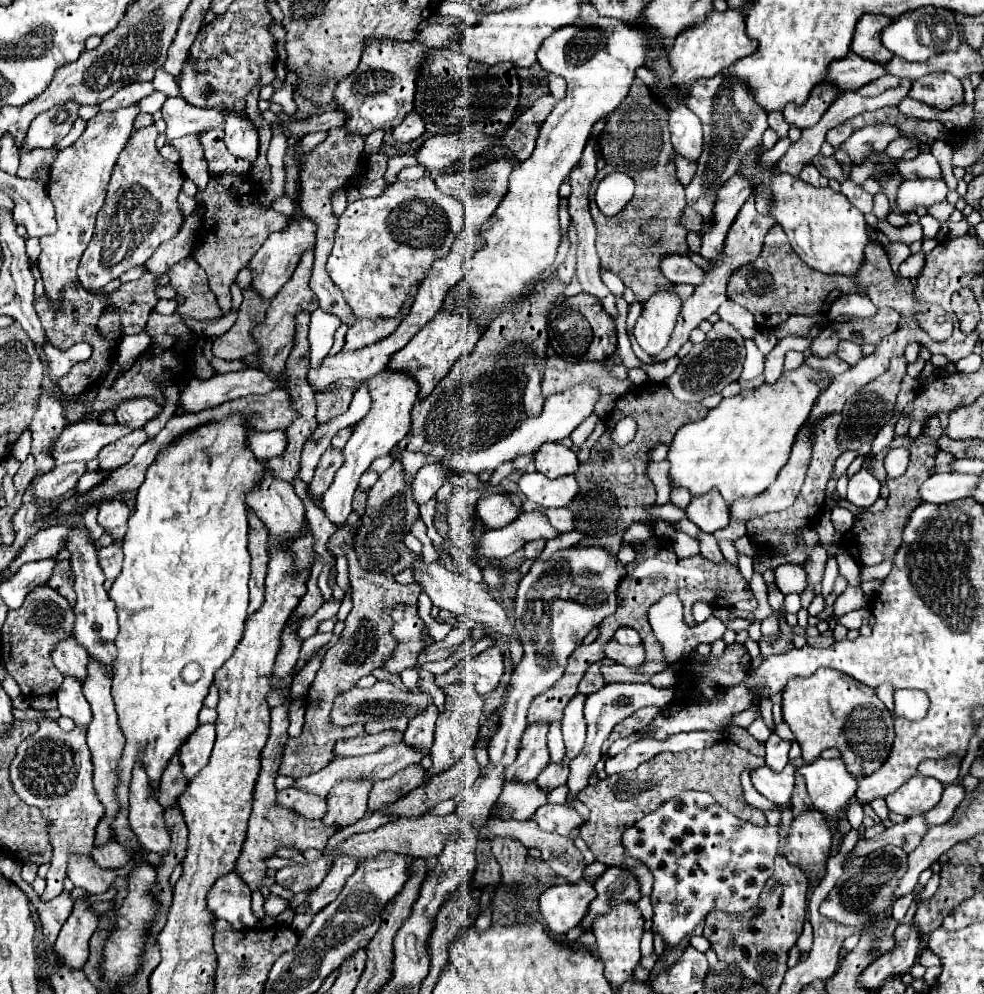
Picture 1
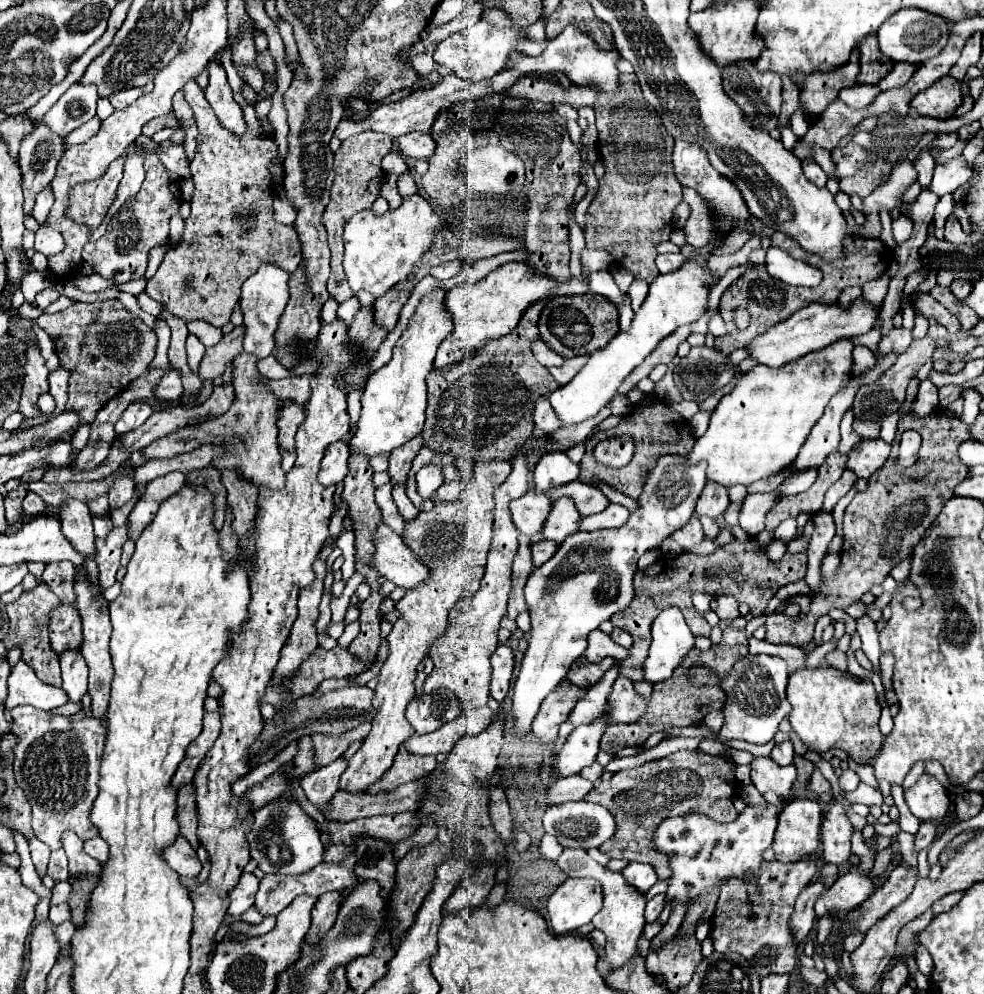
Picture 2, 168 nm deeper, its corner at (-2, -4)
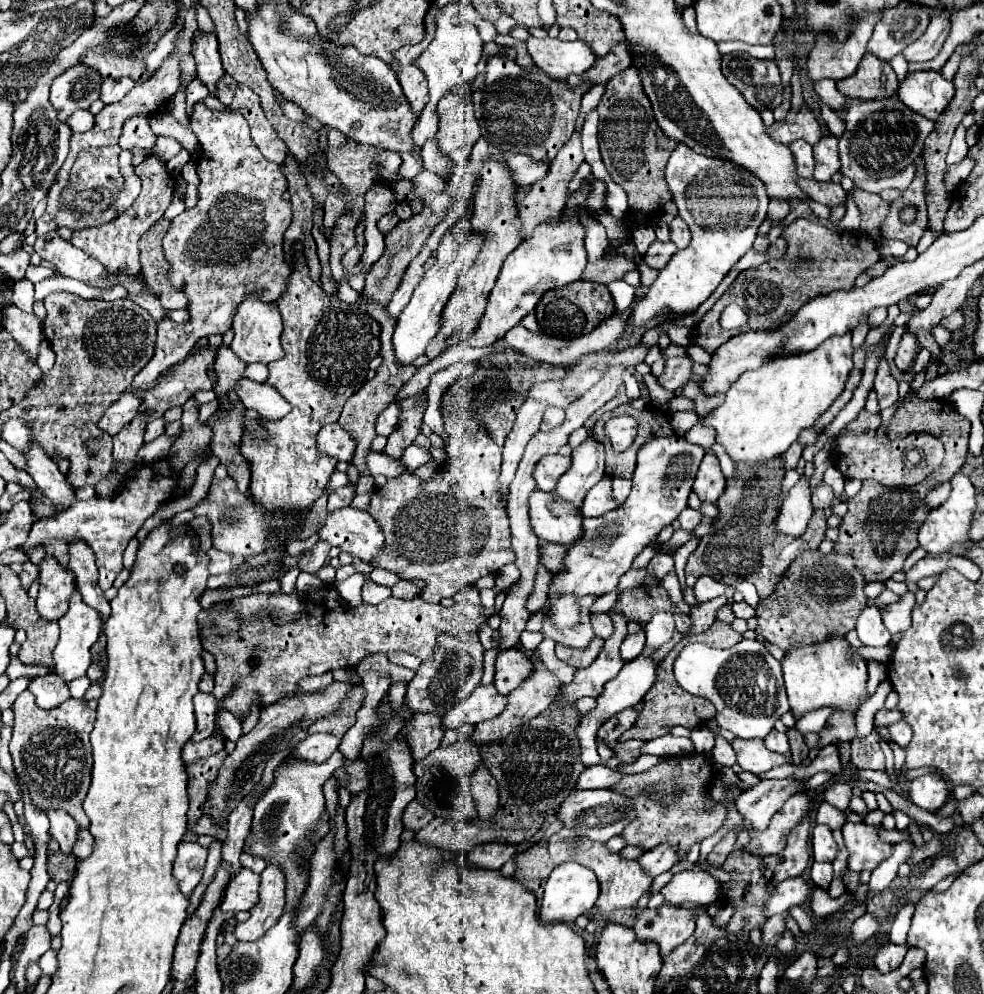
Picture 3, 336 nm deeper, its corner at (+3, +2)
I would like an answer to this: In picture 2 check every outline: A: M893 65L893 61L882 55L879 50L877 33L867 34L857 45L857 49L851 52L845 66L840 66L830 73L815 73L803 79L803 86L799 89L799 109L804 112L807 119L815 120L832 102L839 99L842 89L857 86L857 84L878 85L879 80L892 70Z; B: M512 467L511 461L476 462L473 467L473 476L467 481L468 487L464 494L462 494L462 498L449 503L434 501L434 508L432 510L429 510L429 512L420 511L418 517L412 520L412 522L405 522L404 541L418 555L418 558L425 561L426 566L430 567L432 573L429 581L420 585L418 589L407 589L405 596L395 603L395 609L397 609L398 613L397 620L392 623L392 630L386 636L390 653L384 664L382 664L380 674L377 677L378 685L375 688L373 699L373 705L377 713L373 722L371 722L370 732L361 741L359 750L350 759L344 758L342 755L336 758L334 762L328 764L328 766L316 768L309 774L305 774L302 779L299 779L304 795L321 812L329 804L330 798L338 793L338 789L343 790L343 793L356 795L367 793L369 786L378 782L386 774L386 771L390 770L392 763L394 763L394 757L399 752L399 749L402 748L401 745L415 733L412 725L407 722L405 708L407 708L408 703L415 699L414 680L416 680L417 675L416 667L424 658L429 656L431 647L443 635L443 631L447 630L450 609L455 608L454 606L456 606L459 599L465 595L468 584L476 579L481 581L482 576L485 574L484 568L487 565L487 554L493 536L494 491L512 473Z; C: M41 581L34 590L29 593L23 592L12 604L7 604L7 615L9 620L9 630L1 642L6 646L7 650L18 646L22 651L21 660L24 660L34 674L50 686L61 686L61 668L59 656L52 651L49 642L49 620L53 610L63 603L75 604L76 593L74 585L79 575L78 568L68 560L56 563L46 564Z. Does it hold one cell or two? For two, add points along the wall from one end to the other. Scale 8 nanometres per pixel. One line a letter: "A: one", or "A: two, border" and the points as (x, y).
A: two, border (857, 49), (859, 59), (857, 83)
B: two, border (348, 759), (345, 769), (338, 778), (339, 788)
C: two, border (41, 581), (52, 591), (63, 602)

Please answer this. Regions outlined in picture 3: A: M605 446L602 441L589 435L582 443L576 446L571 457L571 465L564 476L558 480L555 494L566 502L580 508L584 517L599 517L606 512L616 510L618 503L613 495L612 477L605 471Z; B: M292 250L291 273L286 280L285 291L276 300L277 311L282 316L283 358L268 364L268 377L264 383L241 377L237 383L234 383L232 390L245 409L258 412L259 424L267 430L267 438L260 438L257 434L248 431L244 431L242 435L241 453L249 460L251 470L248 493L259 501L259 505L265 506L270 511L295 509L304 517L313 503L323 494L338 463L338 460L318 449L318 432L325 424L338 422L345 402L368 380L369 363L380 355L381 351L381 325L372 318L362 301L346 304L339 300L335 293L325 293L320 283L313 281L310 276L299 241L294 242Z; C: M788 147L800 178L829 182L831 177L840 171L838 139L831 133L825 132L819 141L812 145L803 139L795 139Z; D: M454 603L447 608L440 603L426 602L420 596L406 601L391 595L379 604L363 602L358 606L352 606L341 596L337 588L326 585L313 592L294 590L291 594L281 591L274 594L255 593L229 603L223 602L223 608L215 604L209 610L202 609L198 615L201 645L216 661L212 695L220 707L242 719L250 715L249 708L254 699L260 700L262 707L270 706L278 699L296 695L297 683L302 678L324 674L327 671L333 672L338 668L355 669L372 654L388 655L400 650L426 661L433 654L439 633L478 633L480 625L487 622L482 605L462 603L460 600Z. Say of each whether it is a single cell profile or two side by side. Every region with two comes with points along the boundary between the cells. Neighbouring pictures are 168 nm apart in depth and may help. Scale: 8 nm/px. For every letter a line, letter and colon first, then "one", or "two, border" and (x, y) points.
A: two, border (606, 473), (584, 495), (580, 507)
B: two, border (263, 383), (272, 386), (288, 403), (289, 409), (278, 419), (260, 417)
C: two, border (812, 145), (813, 162), (812, 178)
D: one

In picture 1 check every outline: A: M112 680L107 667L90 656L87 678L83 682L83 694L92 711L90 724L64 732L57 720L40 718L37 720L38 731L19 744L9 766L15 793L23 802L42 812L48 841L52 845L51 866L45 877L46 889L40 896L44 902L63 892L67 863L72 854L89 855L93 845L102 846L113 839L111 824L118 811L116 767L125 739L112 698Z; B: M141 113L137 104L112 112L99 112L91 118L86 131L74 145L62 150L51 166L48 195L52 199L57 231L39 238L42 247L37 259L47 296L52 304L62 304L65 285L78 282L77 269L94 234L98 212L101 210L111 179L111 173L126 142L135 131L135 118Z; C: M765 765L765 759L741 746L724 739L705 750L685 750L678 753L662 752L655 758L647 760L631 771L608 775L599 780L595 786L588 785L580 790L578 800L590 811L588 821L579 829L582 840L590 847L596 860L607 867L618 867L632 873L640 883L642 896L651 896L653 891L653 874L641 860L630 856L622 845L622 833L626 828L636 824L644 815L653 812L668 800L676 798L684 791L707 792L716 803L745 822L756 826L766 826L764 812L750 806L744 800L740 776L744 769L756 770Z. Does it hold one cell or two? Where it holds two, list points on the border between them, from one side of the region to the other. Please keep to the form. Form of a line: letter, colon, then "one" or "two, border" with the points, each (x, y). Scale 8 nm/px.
A: two, border (87, 726), (86, 742), (93, 765), (92, 782), (104, 809), (95, 829), (94, 844)
B: one
C: one

